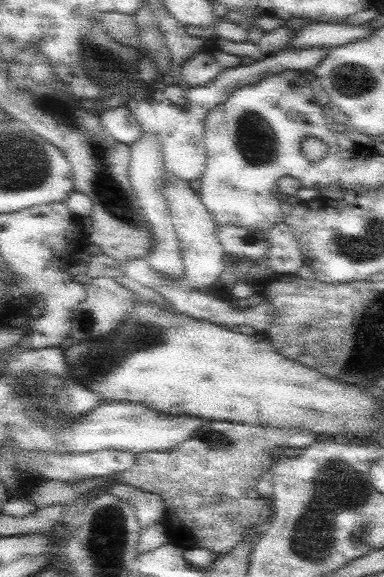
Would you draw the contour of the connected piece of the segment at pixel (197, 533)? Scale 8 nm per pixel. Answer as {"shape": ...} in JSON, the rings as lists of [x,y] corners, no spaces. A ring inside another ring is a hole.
{"shape":[[[207,420],[193,437],[179,444],[175,449],[137,453],[137,461],[130,469],[123,471],[121,479],[125,484],[153,494],[160,494],[165,501],[170,541],[184,549],[207,548],[217,554],[217,559],[226,555],[241,541],[246,528],[268,525],[273,514],[271,499],[262,497],[257,491],[261,476],[271,470],[274,458],[285,447],[305,449],[317,442],[319,435],[301,428],[273,428],[231,421]]]}

